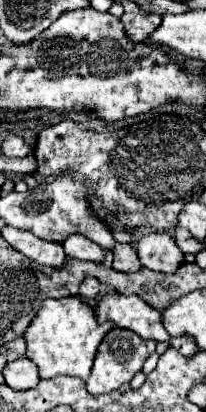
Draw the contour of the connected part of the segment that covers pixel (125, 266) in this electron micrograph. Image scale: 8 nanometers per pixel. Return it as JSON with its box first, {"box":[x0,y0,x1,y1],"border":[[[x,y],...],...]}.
{"box":[113,243,141,273],"border":[[[115,243],[113,247],[113,269],[115,271],[123,271],[123,273],[133,273],[137,269],[141,269],[141,263],[137,259],[137,253],[131,245],[127,243]]]}

